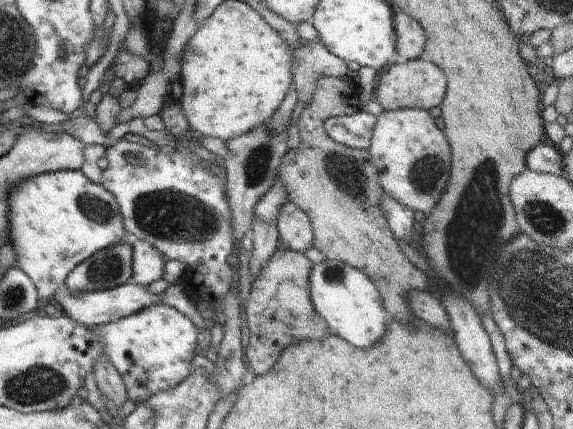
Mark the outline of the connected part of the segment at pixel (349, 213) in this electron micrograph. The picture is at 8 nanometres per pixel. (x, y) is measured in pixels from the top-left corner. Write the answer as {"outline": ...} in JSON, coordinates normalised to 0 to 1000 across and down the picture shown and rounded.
{"outline":[[[560,175],[553,184],[545,226],[539,226],[518,287],[524,340],[496,359],[485,410],[504,466],[539,506],[548,545],[545,573],[571,604],[600,611],[634,634],[658,669],[679,741],[717,760],[721,732],[709,690],[721,674],[740,676],[749,643],[707,599],[679,531],[663,478],[668,443],[660,396],[644,352],[585,331],[565,296],[574,273],[611,268],[630,256],[627,219],[623,182]]]}

